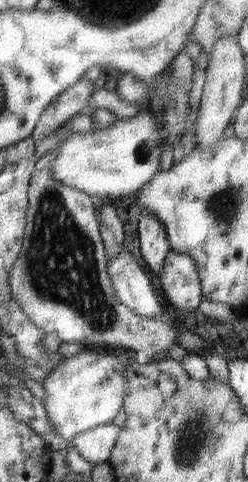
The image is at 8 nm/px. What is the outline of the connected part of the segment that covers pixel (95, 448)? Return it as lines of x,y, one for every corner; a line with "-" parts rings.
103,425
91,431
77,434
73,437
71,445
80,455
91,464
99,464
111,460
111,453
119,441
123,426

